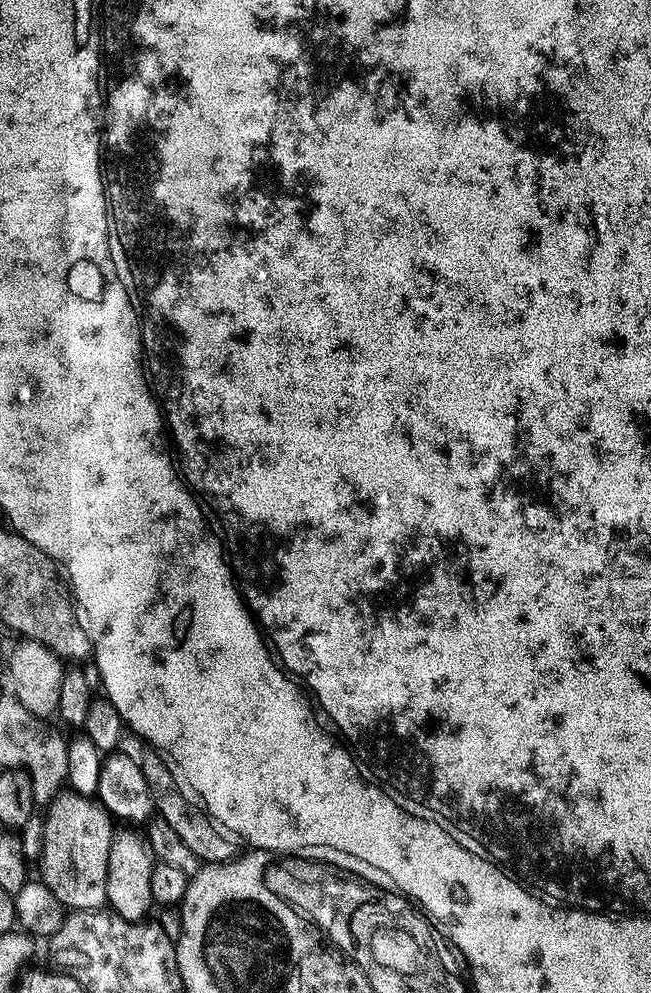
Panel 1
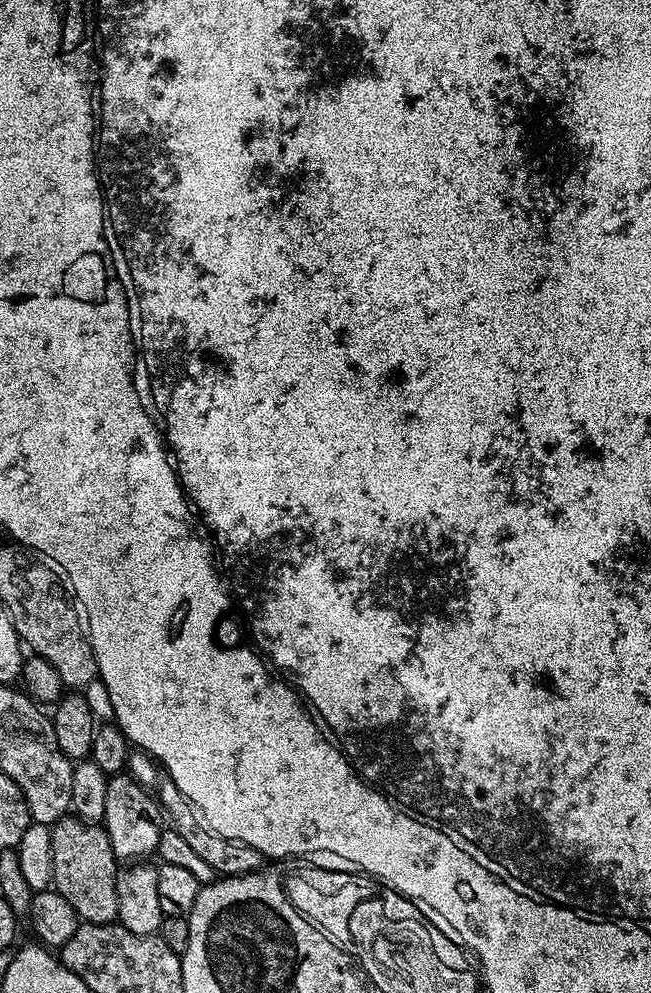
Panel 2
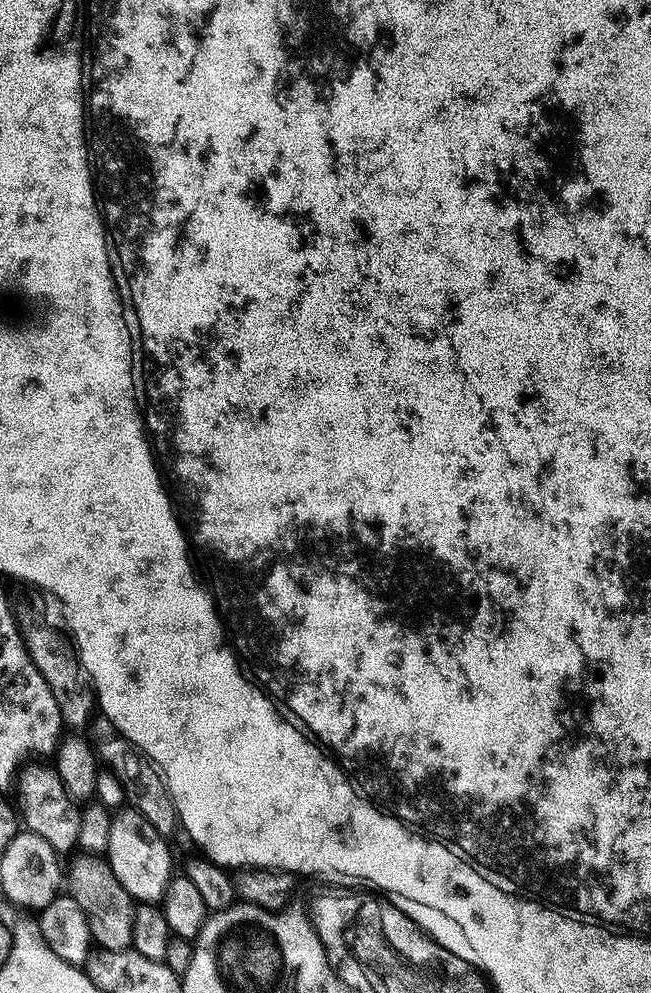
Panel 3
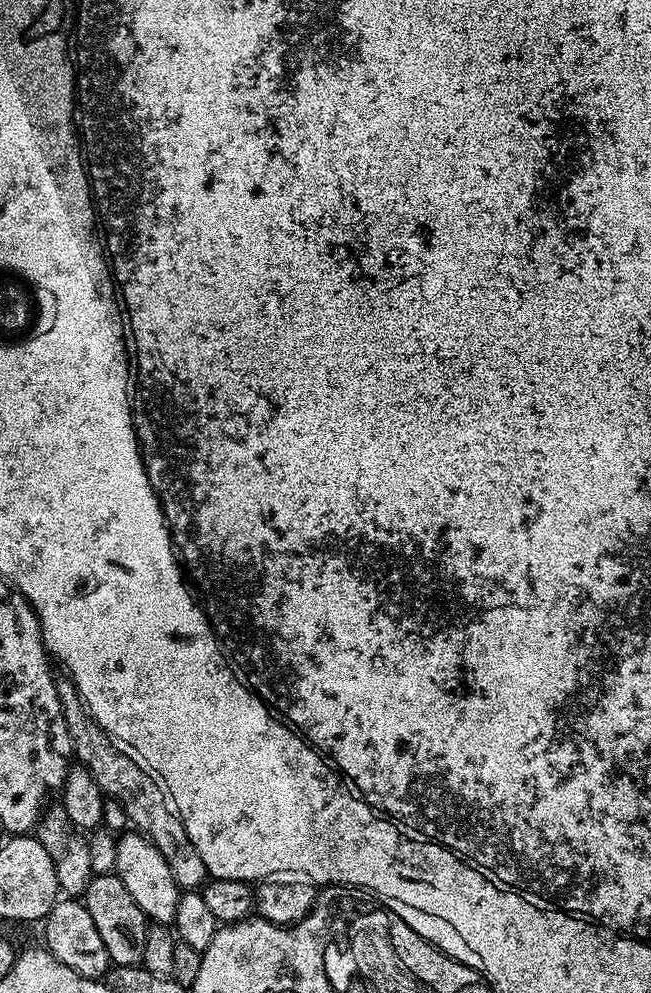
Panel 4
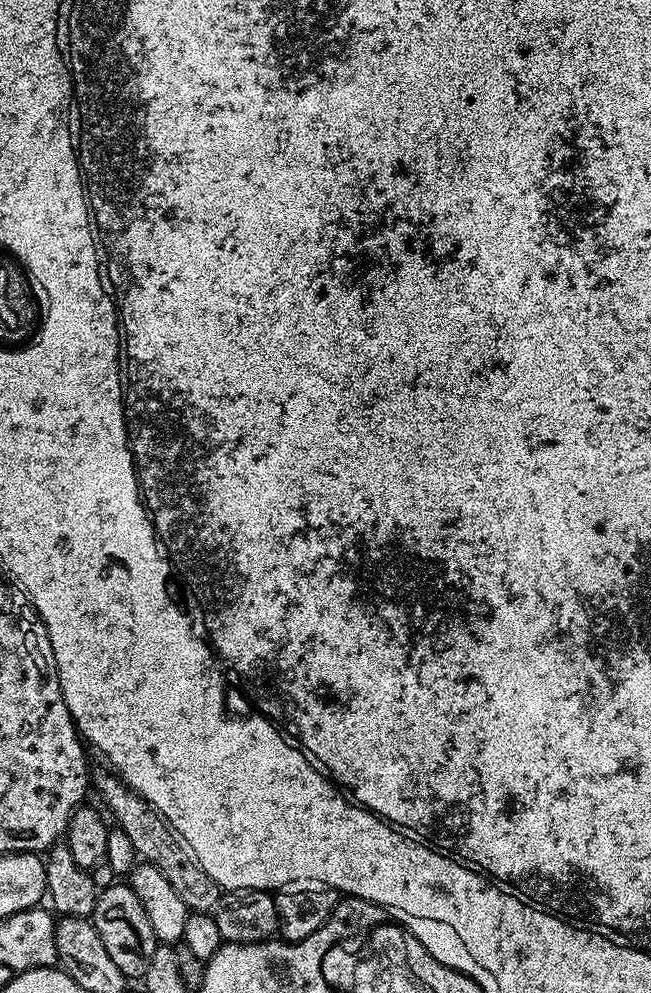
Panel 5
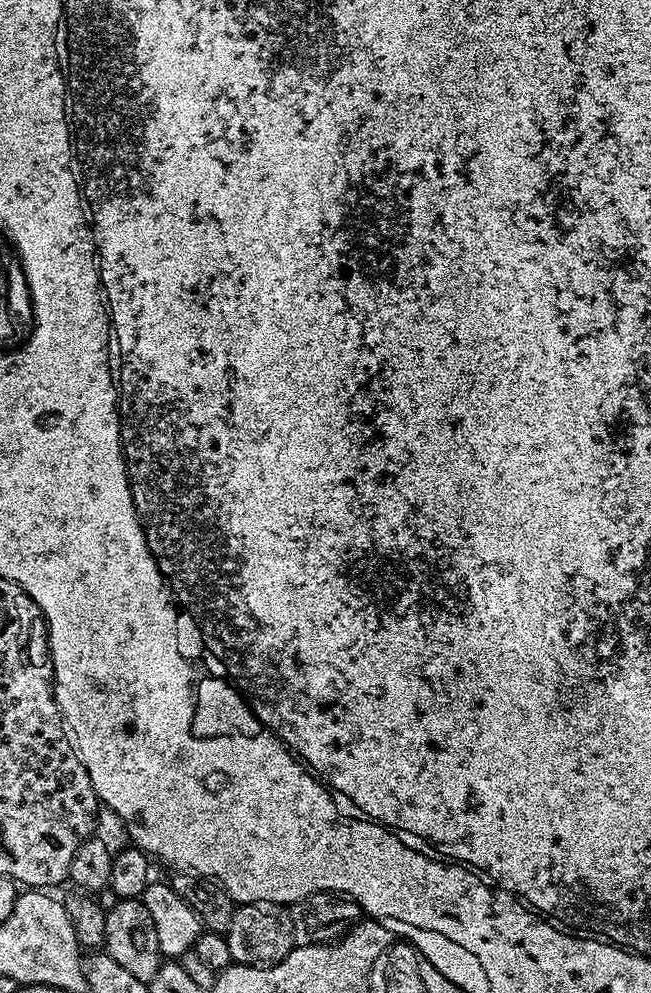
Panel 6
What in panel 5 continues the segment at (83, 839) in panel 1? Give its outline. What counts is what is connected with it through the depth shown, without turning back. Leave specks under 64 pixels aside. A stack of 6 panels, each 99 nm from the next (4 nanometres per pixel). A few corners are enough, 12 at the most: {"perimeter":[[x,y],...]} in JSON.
{"perimeter":[[99,889],[90,919],[124,977],[144,977],[158,941],[138,894]]}

